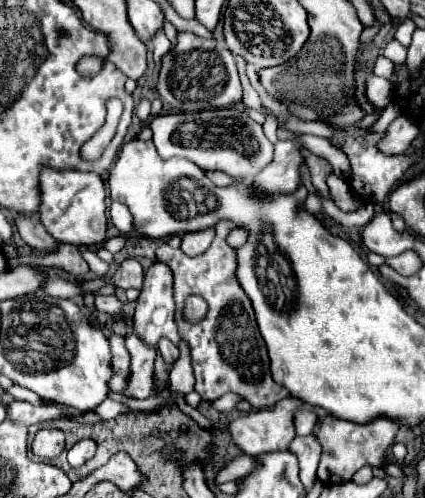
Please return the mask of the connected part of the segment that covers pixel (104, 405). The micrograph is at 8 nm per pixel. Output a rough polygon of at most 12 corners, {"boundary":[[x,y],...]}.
{"boundary":[[104,400],[91,411],[107,420],[122,413],[141,412],[128,409],[126,405]]}

